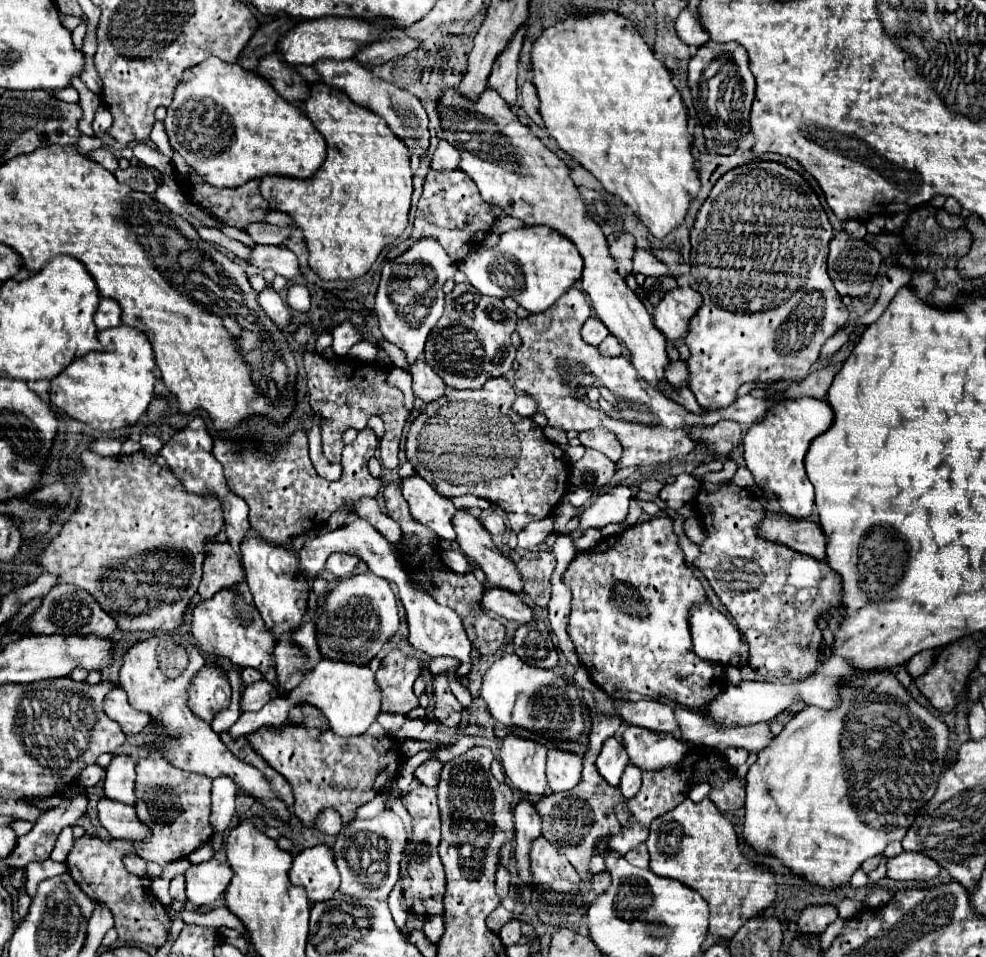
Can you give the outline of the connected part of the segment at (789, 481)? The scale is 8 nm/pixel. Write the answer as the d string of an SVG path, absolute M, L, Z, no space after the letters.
M799 398L787 400L783 404L775 404L767 416L753 424L743 438L745 446L745 466L753 474L757 486L763 488L767 494L775 494L781 508L793 518L807 518L813 512L813 484L809 482L803 466L803 458L813 438L823 434L833 424L833 410L821 408L825 402L813 398Z

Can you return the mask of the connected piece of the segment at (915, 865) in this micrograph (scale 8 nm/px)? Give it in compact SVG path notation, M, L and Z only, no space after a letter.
M901 852L899 856L887 858L887 878L891 880L931 880L939 874L937 862L923 854Z

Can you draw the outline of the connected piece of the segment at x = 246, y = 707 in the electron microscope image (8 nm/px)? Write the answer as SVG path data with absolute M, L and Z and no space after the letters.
M259 680L245 688L239 708L241 708L241 712L257 712L263 708L263 704L267 704L271 698L277 698L277 696L279 696L277 690L273 686L269 686L269 682Z

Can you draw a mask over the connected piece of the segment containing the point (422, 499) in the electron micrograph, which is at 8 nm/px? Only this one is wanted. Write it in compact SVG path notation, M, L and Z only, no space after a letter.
M415 474L403 480L401 488L403 488L403 498L409 504L411 518L431 528L439 538L453 542L455 540L453 516L457 512L453 502L439 496L431 484L427 484L423 478Z

